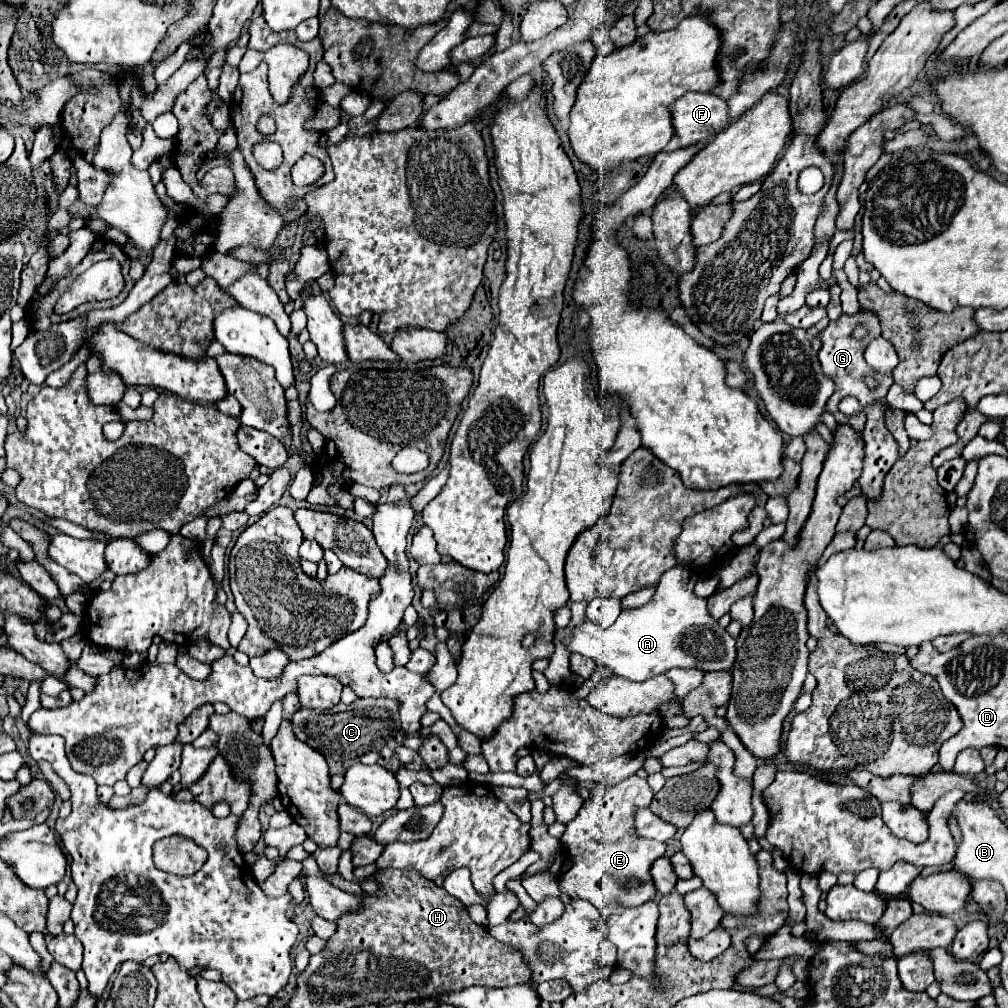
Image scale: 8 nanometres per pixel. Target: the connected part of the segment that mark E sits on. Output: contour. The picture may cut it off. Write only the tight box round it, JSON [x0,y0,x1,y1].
[558,775,666,907]

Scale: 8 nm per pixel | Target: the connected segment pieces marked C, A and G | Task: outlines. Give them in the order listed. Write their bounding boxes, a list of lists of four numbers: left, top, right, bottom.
[[292,699,400,759],[556,567,736,681],[818,311,894,431]]

